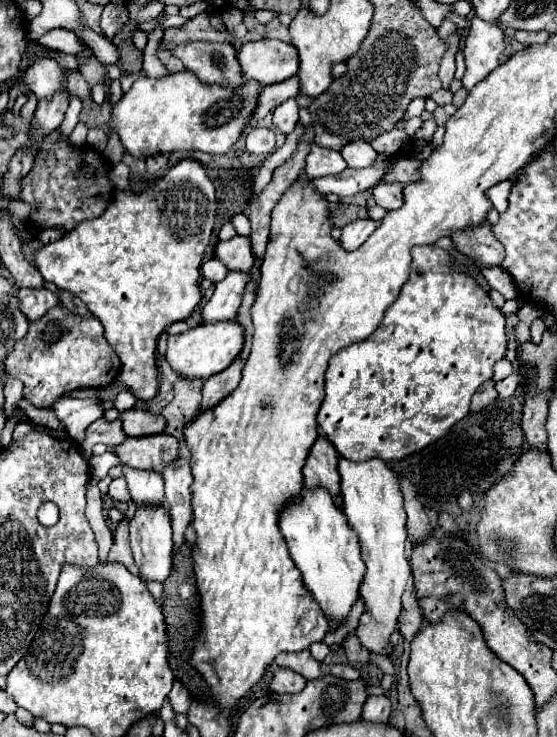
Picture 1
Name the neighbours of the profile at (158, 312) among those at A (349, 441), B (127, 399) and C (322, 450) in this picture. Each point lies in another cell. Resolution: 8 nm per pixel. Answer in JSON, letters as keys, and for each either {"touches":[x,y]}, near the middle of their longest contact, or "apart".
{"A":"apart","B":{"touches":[132,393]},"C":"apart"}

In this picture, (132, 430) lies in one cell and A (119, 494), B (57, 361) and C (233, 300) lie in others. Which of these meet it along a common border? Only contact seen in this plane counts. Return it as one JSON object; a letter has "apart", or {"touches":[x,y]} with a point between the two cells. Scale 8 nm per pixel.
{"A":"apart","B":"apart","C":"apart"}

